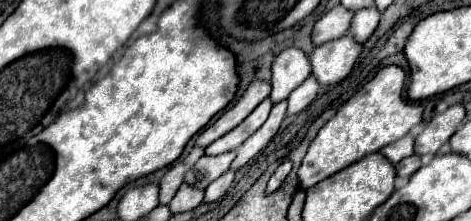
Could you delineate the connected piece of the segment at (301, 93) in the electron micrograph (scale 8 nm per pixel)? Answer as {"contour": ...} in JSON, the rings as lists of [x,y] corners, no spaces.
{"contour":[[[310,76],[304,84],[300,84],[288,98],[288,116],[292,114],[300,114],[318,94],[318,88],[320,84]]]}

